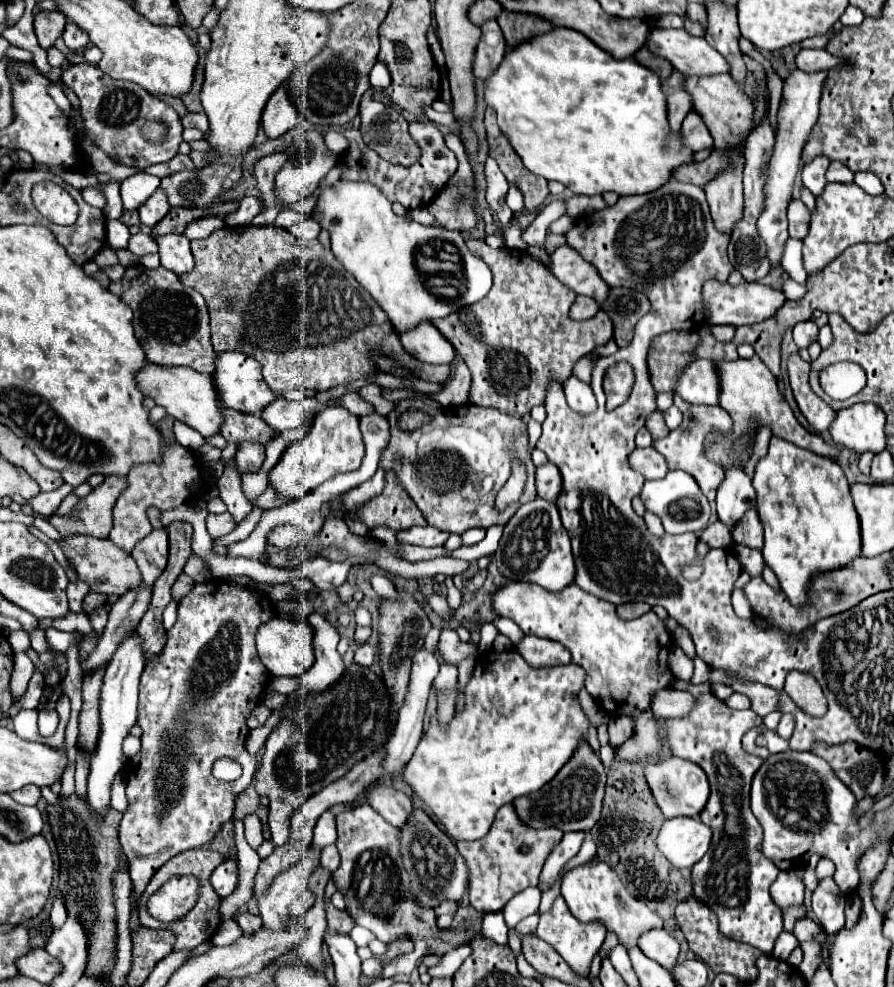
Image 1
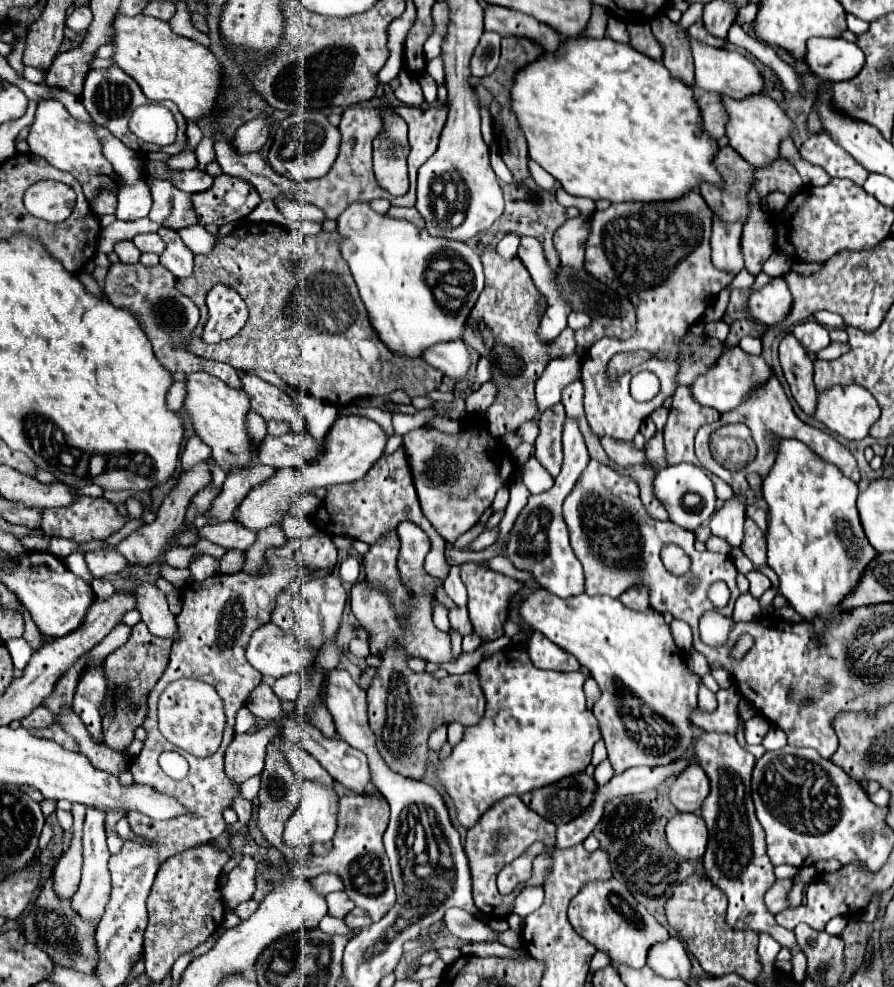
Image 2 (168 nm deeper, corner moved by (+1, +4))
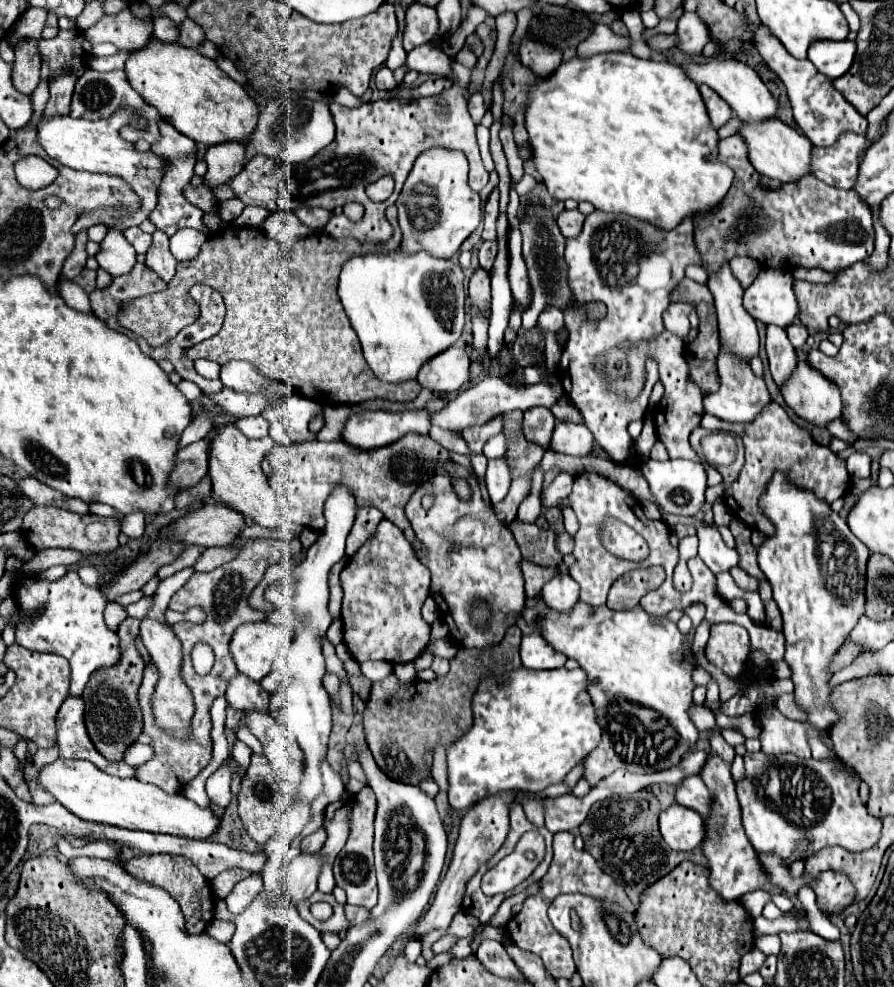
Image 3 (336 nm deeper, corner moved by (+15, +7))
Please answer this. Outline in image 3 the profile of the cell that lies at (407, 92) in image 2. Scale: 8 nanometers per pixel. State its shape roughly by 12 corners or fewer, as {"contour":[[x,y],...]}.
{"contour":[[386,66],[376,72],[376,88],[392,92],[398,88],[394,72]]}

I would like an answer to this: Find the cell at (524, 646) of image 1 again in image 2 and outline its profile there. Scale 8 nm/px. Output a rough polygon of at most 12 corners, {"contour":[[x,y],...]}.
{"contour":[[534,631],[528,655],[538,669],[578,671],[576,657]]}

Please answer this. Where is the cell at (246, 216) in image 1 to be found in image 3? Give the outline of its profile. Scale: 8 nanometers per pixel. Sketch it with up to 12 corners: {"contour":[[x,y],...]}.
{"contour":[[270,212],[262,222],[268,238],[296,242],[312,234],[292,212]]}

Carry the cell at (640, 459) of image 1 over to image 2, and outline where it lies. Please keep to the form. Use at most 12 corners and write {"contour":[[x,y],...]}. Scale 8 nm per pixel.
{"contour":[[600,437],[606,455],[618,465],[644,463],[634,443]]}

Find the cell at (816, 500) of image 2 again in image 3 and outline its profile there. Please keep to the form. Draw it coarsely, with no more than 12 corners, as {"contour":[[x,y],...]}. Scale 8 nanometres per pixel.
{"contour":[[774,472],[758,564],[796,702],[826,730],[828,664],[864,614],[868,548]]}

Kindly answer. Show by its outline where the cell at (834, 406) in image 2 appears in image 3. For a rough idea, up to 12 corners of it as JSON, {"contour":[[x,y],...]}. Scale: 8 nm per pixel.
{"contour":[[798,366],[782,388],[786,404],[806,422],[826,426],[842,418],[834,382]]}

